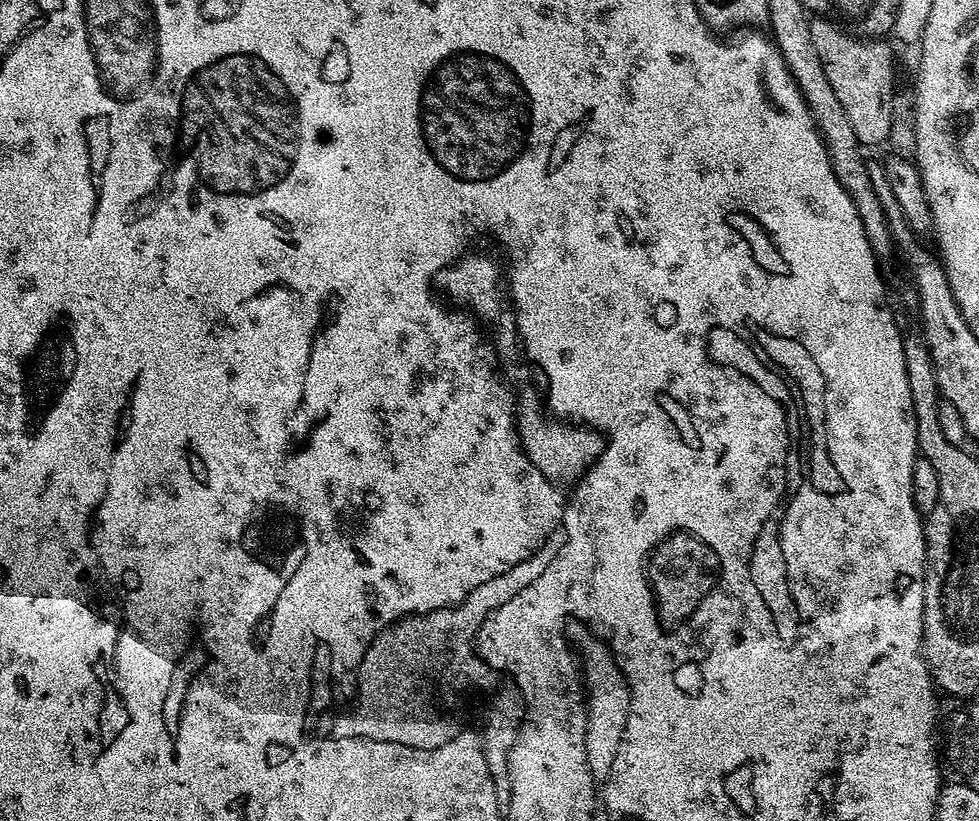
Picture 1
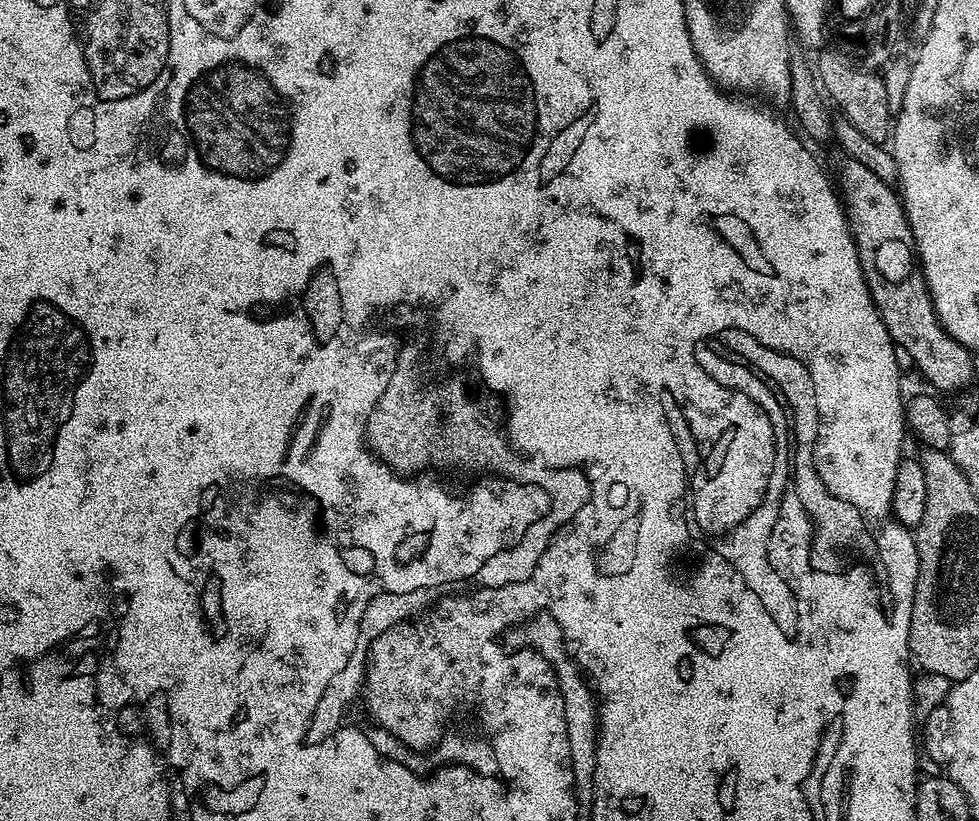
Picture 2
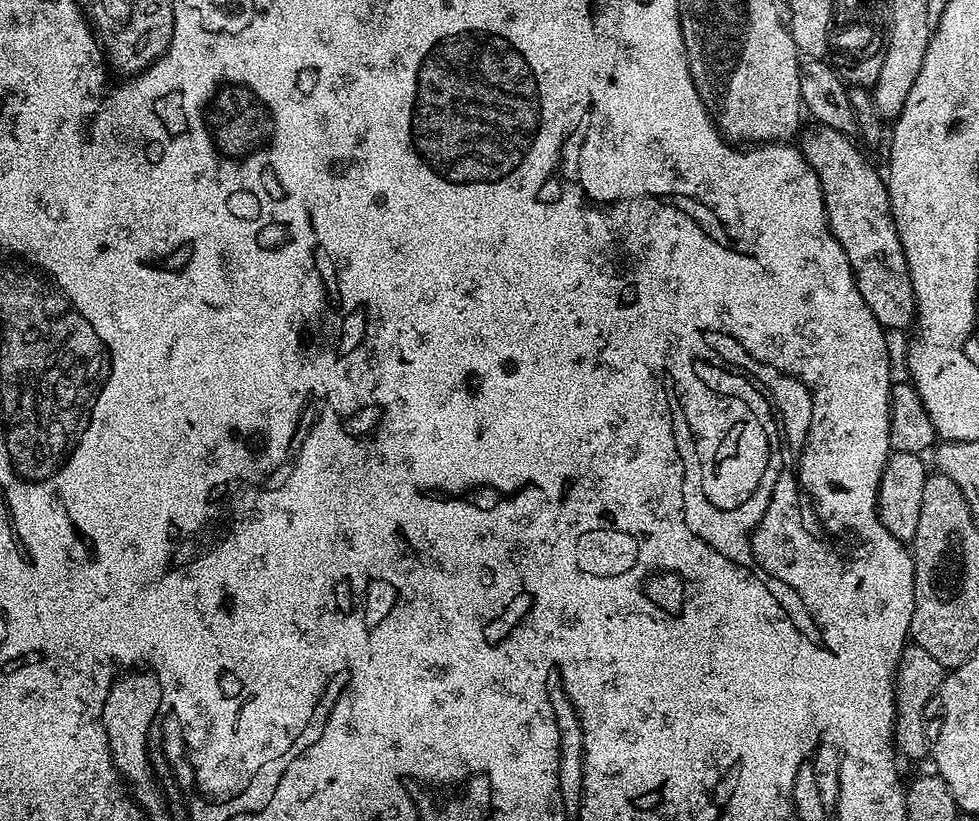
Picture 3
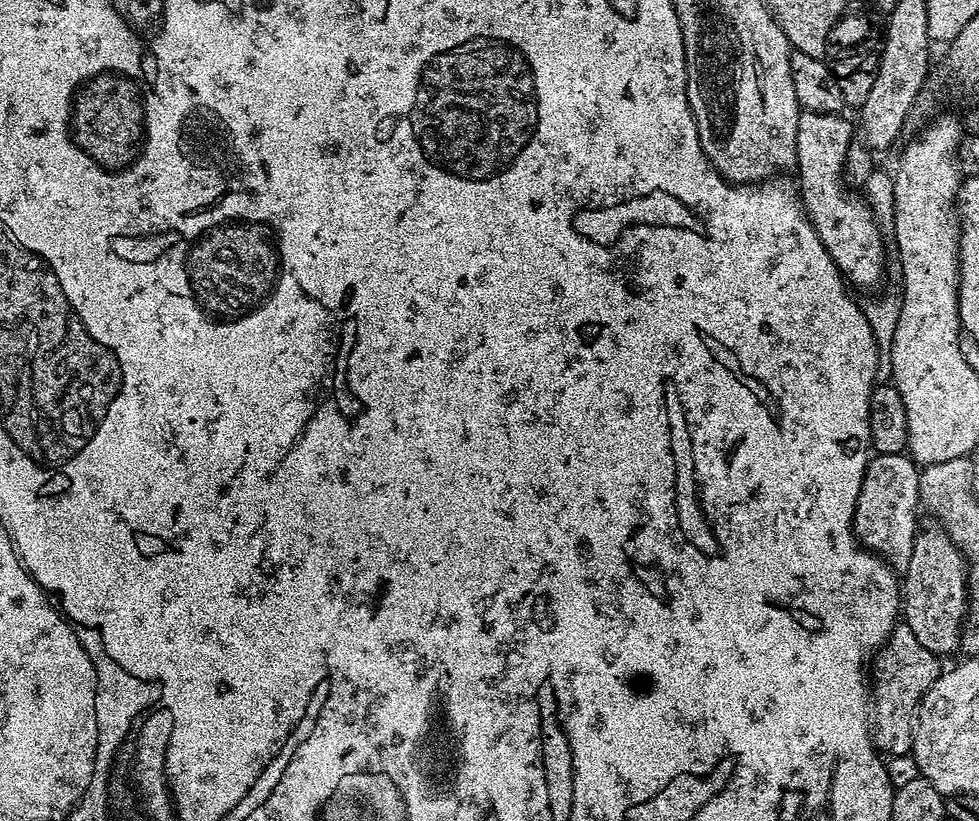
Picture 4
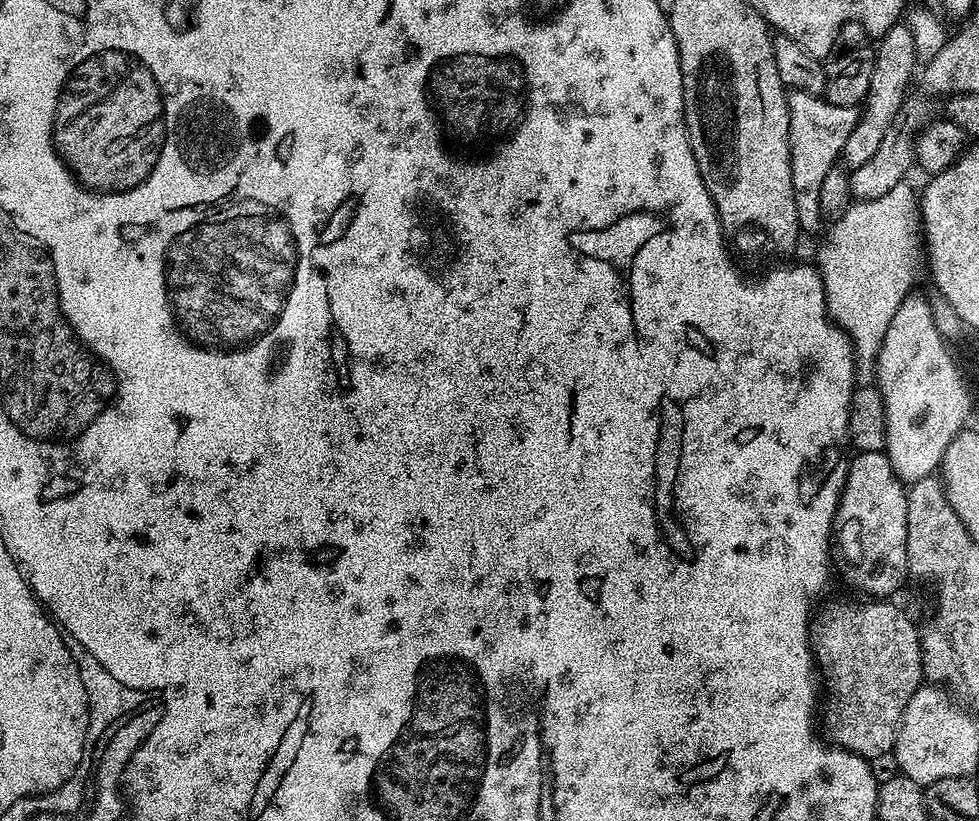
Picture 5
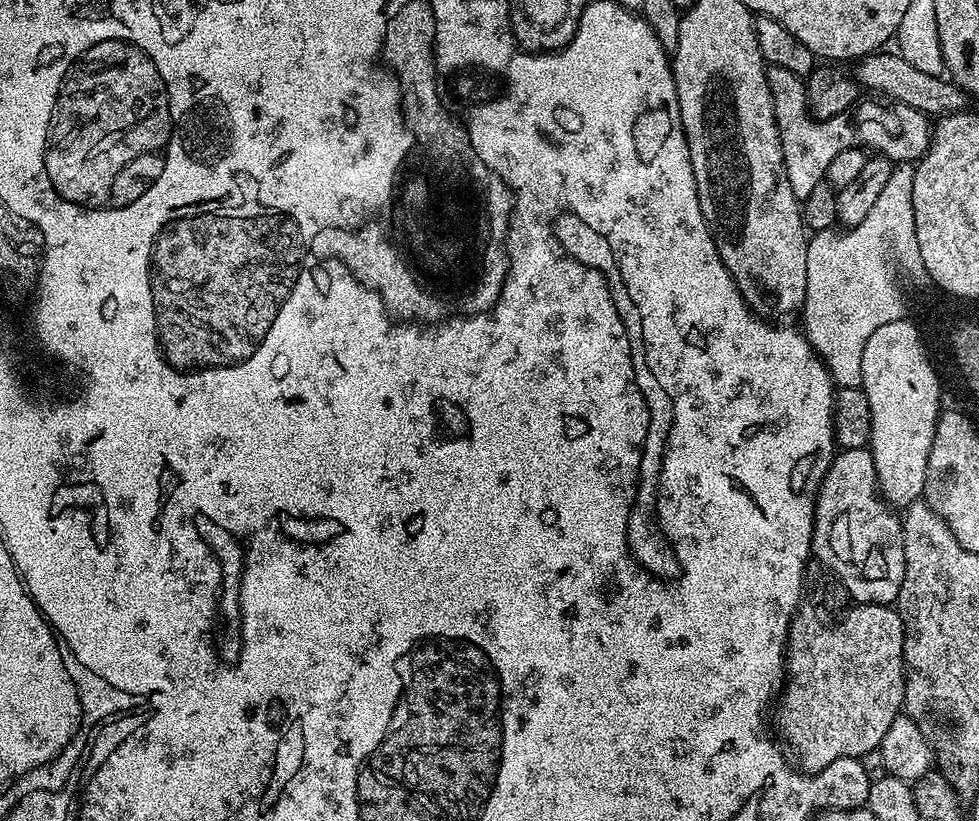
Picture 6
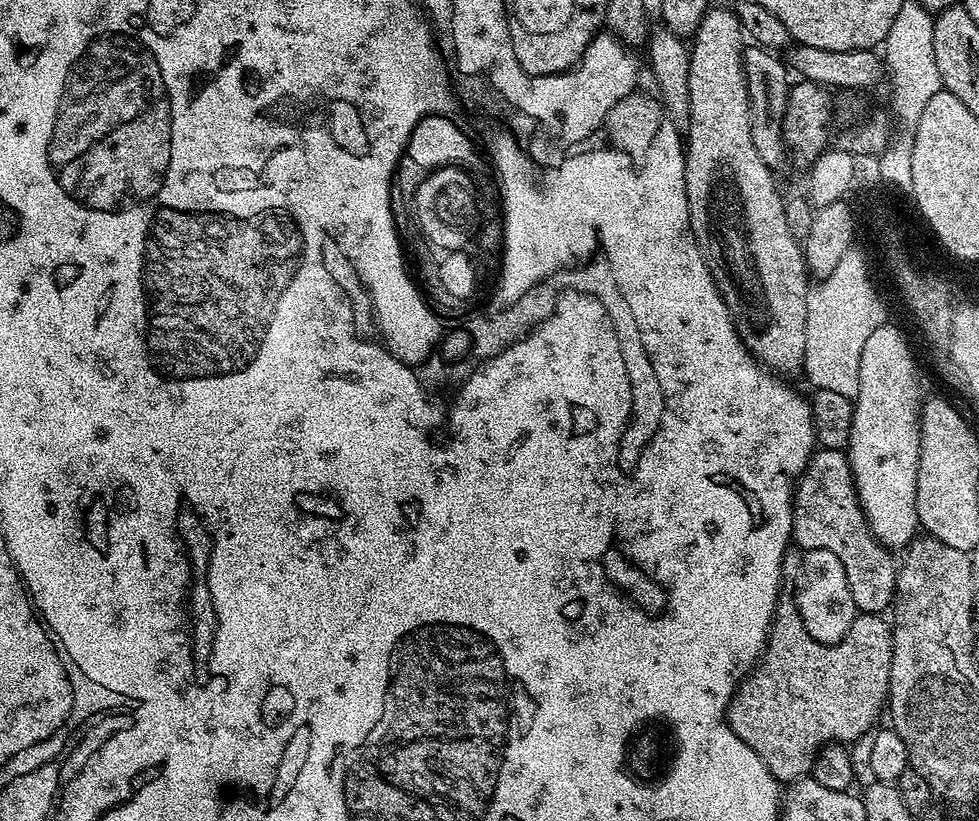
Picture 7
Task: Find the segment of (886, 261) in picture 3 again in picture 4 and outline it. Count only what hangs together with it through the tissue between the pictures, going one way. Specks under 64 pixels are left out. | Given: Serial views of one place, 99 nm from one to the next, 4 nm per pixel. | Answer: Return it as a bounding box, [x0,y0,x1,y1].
[795,111,884,288]

